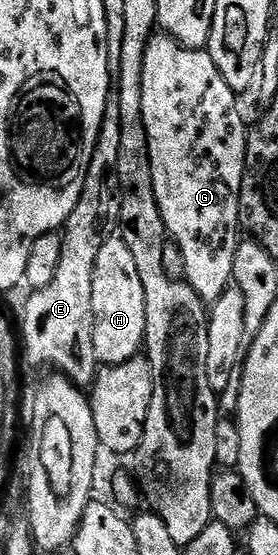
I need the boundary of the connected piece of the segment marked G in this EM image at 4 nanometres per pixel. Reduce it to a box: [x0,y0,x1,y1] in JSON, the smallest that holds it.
[143,33,247,300]

